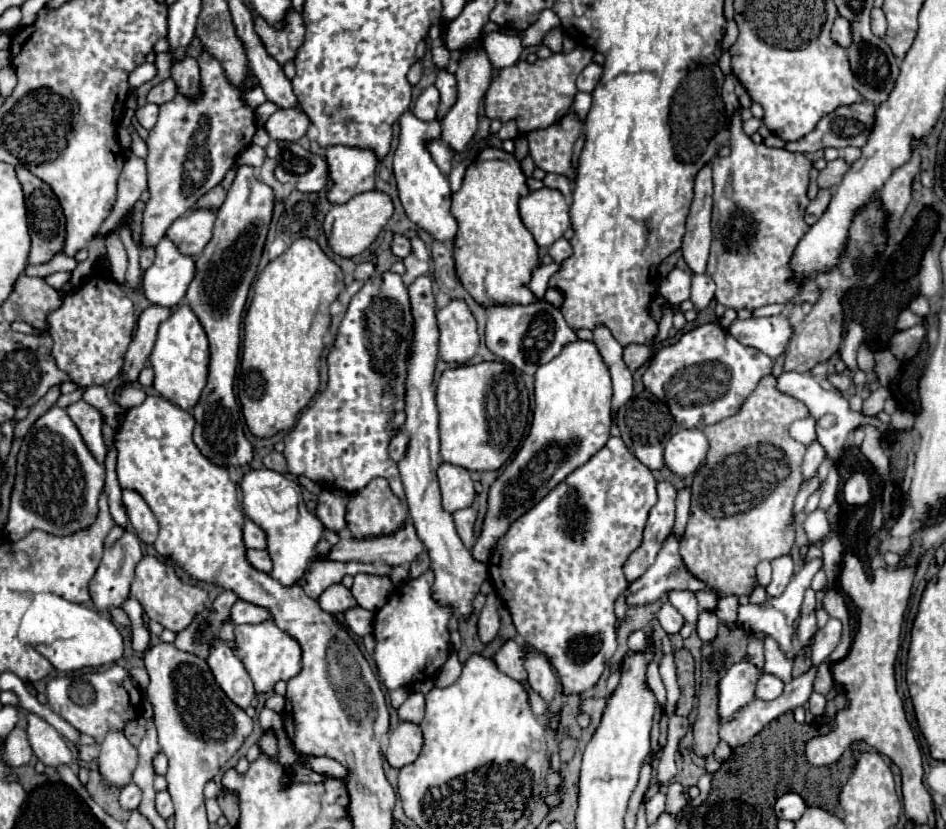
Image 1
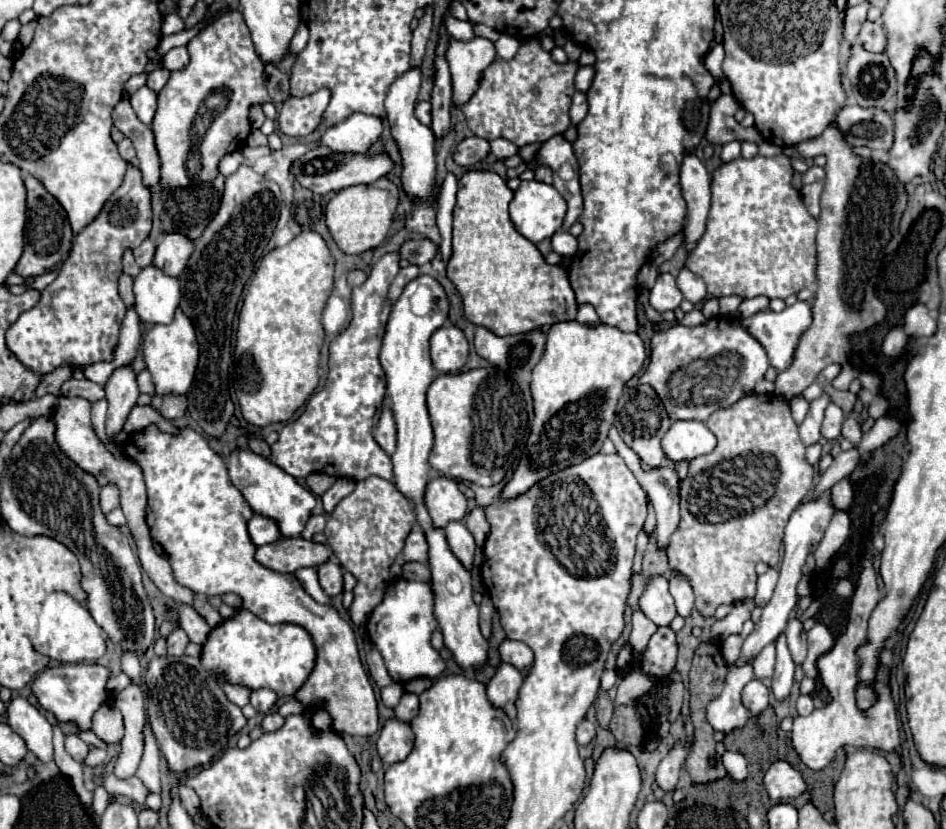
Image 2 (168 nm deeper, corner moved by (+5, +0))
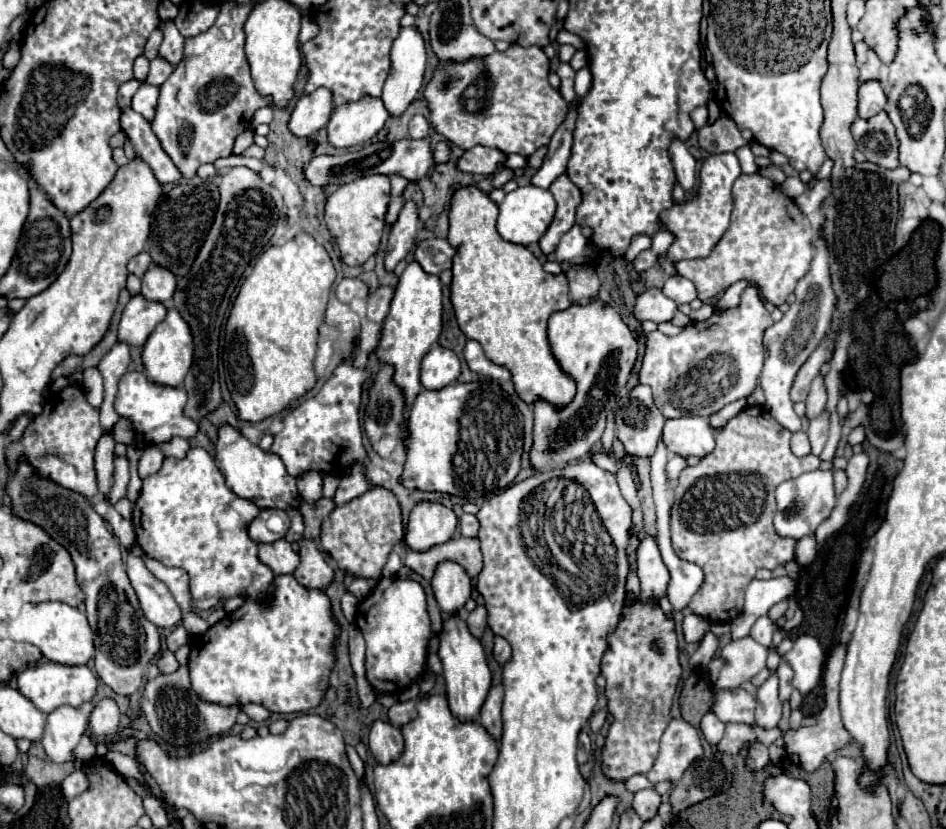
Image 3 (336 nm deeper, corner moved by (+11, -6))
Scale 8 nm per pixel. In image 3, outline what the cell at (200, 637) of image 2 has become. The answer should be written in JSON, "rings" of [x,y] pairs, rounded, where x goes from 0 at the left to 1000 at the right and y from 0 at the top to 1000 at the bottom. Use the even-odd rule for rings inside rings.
{"rings":[[[146,657],[135,667],[133,691],[135,691],[137,706],[144,713],[152,744],[159,752],[163,752],[165,756],[178,759],[178,754],[190,752],[192,737],[190,737],[188,727],[184,725],[182,715],[178,713],[178,708],[154,686],[150,669],[152,667]]]}

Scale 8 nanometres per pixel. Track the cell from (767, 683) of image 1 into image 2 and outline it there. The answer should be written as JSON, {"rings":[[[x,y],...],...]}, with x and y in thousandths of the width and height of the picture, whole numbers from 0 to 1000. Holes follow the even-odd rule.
{"rings":[[[795,819],[784,834],[784,846],[797,862],[803,862],[812,853],[812,843],[814,831],[803,819]]]}

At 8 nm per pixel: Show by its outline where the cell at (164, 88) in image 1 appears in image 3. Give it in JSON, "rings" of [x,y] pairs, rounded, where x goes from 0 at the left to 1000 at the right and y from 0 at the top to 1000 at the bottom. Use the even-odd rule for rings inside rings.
{"rings":[[[165,69],[165,71],[159,74],[159,88],[156,88],[154,100],[159,100],[159,103],[171,103],[180,93],[182,86],[184,86],[184,81],[178,74],[173,74],[171,69]]]}

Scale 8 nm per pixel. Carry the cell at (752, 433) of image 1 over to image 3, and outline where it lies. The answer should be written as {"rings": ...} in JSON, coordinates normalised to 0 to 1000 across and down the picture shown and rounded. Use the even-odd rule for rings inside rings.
{"rings":[[[789,491],[789,493],[784,493],[778,503],[774,503],[772,510],[770,510],[765,517],[755,520],[757,542],[755,542],[751,549],[746,549],[746,551],[742,554],[742,559],[732,561],[732,563],[727,561],[727,563],[719,571],[719,575],[717,575],[715,600],[712,600],[712,609],[710,609],[710,626],[708,626],[708,636],[710,636],[710,657],[712,657],[712,665],[715,665],[715,669],[717,669],[719,674],[732,677],[732,679],[736,679],[738,684],[744,686],[746,698],[744,698],[740,713],[732,720],[732,725],[729,725],[727,732],[732,735],[732,739],[742,742],[744,747],[748,747],[748,749],[753,749],[753,752],[774,752],[774,749],[780,744],[780,739],[784,737],[784,730],[786,730],[786,710],[789,710],[789,706],[797,698],[797,694],[799,694],[801,686],[810,684],[810,686],[816,689],[816,686],[820,686],[822,682],[829,682],[829,679],[833,679],[833,677],[839,674],[839,657],[841,657],[841,650],[827,650],[827,648],[818,641],[818,636],[816,636],[816,626],[818,626],[818,619],[820,619],[818,590],[820,590],[827,580],[831,580],[831,578],[839,578],[839,575],[844,575],[844,573],[848,573],[848,571],[852,571],[852,568],[865,566],[865,563],[867,563],[867,554],[865,554],[865,551],[841,551],[841,549],[835,544],[835,525],[837,525],[837,522],[835,522],[833,517],[829,517],[827,513],[822,513],[820,505],[818,505],[808,491]]]}

